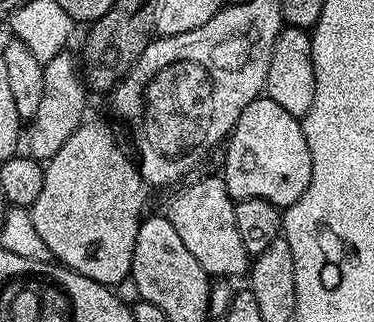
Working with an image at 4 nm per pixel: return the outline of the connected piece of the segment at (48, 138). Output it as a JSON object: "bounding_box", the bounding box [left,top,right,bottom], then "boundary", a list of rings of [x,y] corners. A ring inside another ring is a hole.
{"bounding_box":[24,50,88,162],"boundary":[[[63,50],[56,54],[47,64],[42,66],[44,70],[44,94],[40,98],[40,106],[36,114],[28,121],[27,130],[24,132],[24,148],[29,155],[39,162],[45,162],[53,158],[56,150],[72,138],[72,134],[84,123],[82,116],[86,112],[86,92],[88,85],[80,71],[80,60],[70,50]]]}

